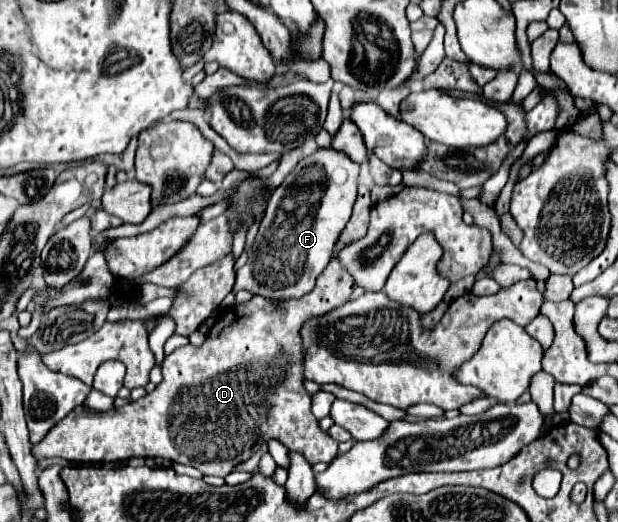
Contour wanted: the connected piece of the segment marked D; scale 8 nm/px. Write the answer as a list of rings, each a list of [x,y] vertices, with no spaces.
[[[367,164],[361,165],[360,175],[358,179],[358,193],[357,201],[355,201],[355,207],[353,207],[353,215],[349,219],[349,223],[345,225],[345,229],[341,231],[337,243],[335,243],[335,249],[333,249],[333,257],[329,261],[329,265],[325,267],[325,271],[317,277],[317,285],[313,291],[309,291],[307,295],[299,297],[299,299],[279,299],[279,301],[273,301],[273,299],[267,299],[267,297],[261,297],[261,295],[253,295],[251,301],[247,303],[241,303],[241,305],[233,305],[229,309],[225,309],[219,319],[215,321],[215,325],[211,327],[209,335],[205,337],[205,341],[195,347],[195,345],[185,345],[185,347],[179,347],[175,349],[171,355],[165,357],[163,361],[163,381],[157,385],[157,389],[137,401],[131,401],[127,403],[125,407],[121,409],[109,409],[105,413],[97,413],[97,411],[89,411],[89,409],[83,409],[81,405],[75,407],[63,421],[59,421],[53,431],[47,433],[47,439],[43,439],[43,443],[39,445],[33,445],[33,455],[37,459],[43,459],[43,457],[61,457],[65,461],[75,461],[75,463],[87,463],[87,461],[93,461],[93,463],[109,463],[109,461],[125,461],[125,459],[131,459],[131,457],[161,457],[161,459],[169,459],[173,463],[183,463],[183,465],[191,465],[195,469],[199,469],[203,475],[219,475],[219,477],[227,477],[231,473],[231,469],[243,461],[247,461],[251,455],[253,455],[253,445],[257,445],[257,439],[259,443],[267,443],[269,439],[277,439],[279,443],[283,443],[289,451],[297,451],[301,453],[303,457],[307,457],[309,463],[319,463],[319,461],[325,461],[329,463],[331,459],[337,457],[337,447],[339,443],[319,427],[319,421],[313,417],[311,413],[311,395],[305,391],[303,387],[303,381],[305,381],[305,375],[303,375],[303,361],[305,361],[305,351],[303,351],[303,341],[301,341],[301,327],[307,319],[313,319],[313,317],[321,317],[321,315],[327,315],[329,311],[333,311],[335,307],[339,307],[339,303],[345,303],[353,289],[355,289],[355,279],[349,275],[349,271],[341,265],[339,261],[339,251],[355,241],[359,241],[363,237],[363,233],[367,233],[367,227],[369,227],[369,211],[371,211],[371,199],[369,199],[370,191],[374,186],[373,179],[371,177]]]

